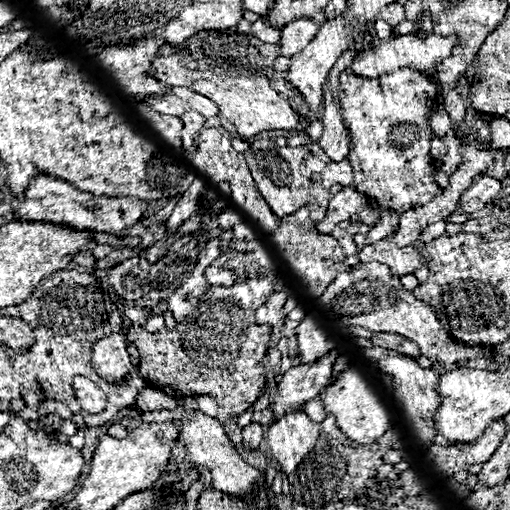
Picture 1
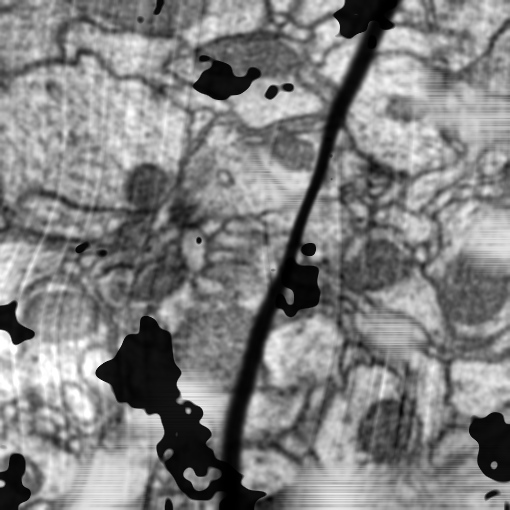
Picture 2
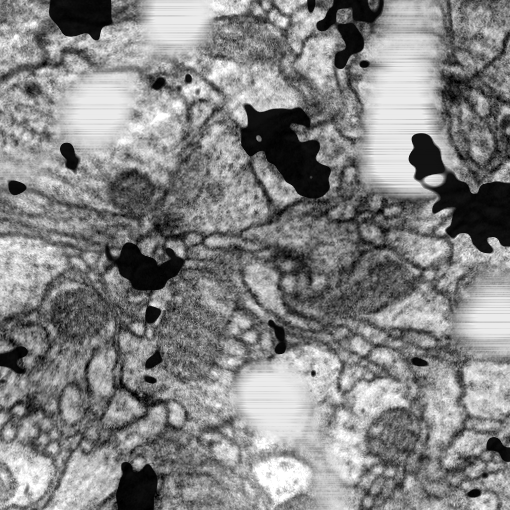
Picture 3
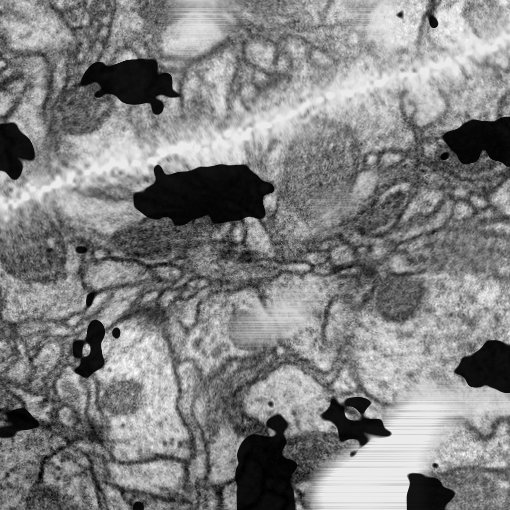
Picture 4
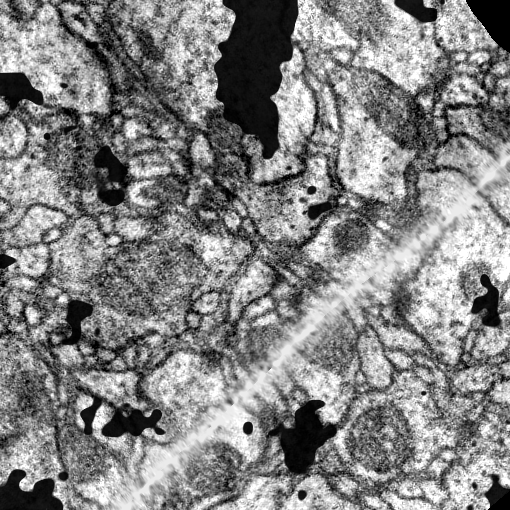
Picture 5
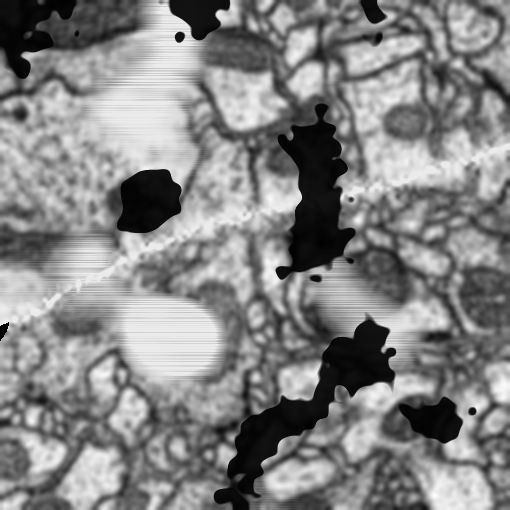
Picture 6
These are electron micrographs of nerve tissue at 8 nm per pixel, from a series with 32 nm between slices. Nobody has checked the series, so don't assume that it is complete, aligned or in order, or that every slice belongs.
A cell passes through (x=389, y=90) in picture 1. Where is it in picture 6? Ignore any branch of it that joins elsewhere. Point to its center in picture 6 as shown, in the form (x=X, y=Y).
(x=394, y=129)

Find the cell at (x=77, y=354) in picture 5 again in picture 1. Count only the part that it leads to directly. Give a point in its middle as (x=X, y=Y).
(x=252, y=435)

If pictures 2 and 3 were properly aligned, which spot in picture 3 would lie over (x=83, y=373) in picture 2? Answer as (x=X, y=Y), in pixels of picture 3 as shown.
(x=87, y=371)

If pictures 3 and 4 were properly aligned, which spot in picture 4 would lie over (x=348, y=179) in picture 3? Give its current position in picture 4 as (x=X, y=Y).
(x=190, y=313)

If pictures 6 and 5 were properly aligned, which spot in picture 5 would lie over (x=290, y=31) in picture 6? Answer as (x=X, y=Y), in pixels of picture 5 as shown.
(x=463, y=135)

